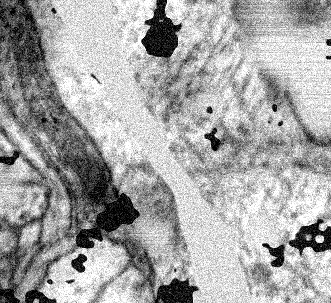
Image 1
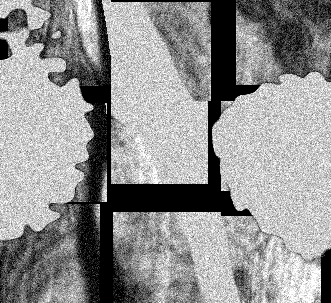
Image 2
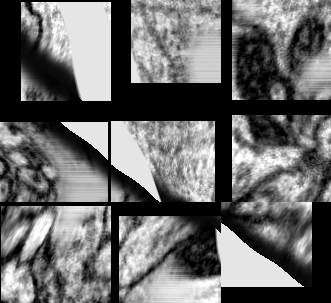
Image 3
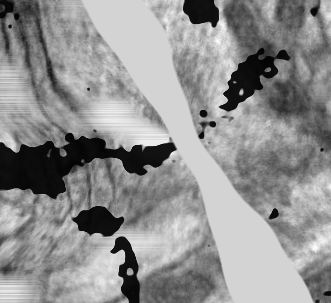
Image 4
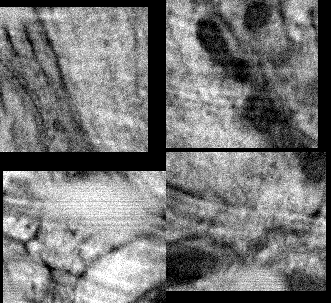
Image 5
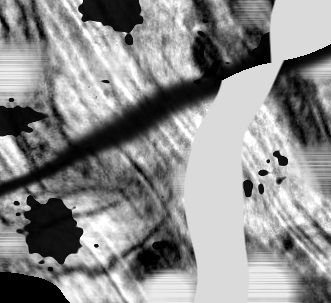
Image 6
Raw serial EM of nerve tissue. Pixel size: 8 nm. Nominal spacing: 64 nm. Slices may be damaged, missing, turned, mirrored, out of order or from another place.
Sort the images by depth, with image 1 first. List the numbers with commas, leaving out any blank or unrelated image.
1, 2, 6, 5, 4, 3

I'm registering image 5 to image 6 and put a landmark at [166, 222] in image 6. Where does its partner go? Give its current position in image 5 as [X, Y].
[190, 240]

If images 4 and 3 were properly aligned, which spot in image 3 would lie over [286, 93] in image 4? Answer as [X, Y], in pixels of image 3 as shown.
[282, 131]

